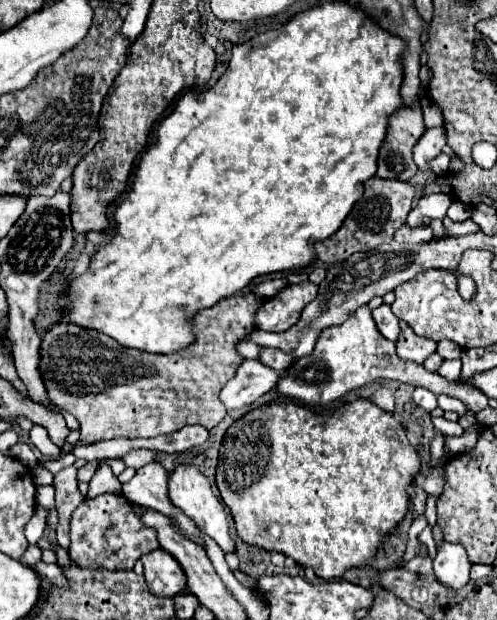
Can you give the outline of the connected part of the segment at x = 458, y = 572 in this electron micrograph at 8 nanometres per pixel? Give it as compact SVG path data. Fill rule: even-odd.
M443 541L433 559L433 569L437 579L447 587L455 587L455 589L463 587L469 581L471 567L473 563L469 561L467 551L461 543Z

